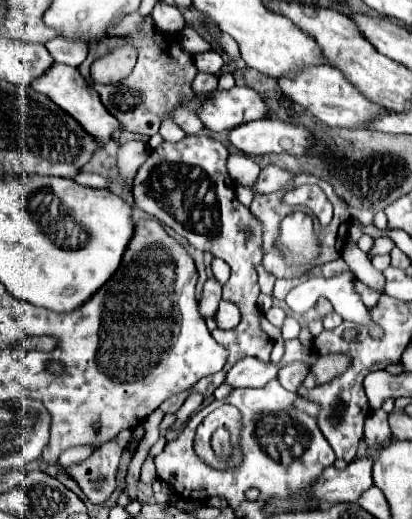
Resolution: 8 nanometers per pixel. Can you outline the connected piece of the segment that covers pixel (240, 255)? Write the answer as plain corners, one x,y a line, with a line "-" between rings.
187,135
177,143
165,141
157,149
153,149
147,161
137,169
133,181
133,197
139,209
163,221
165,227
171,227
175,233
185,237
195,249
209,251
215,257
221,257
231,267
231,277
223,287
223,299
229,299
239,307
243,307
241,323
235,329
211,331
213,339
217,339
221,345
229,349
229,359
225,369
211,377
203,377
189,391
169,397
167,401
177,401
177,409
193,391
211,395
215,387
219,387
225,381
225,373
239,359
251,355
261,361
269,361
273,349
273,339
259,327
259,315
257,315
259,285
257,285
255,267
263,259
263,253
259,249
261,225
251,215
249,207
239,203
239,199
235,197
235,181
227,173
227,157
229,153
223,143
203,135

